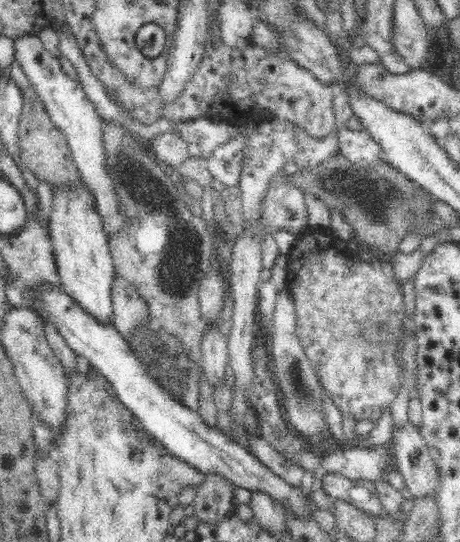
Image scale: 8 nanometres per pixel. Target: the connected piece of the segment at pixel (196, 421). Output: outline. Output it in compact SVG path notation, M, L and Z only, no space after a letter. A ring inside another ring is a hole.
M39 281L35 285L25 285L25 296L27 296L27 307L35 310L39 317L49 322L70 349L77 353L77 356L86 357L90 365L98 369L112 384L118 398L133 412L136 420L145 428L145 431L155 440L161 442L164 448L174 456L180 457L190 466L196 467L201 473L208 476L217 474L222 478L229 480L234 485L245 489L264 489L268 491L275 499L286 501L294 513L309 513L310 509L300 494L300 488L294 488L279 476L275 476L269 468L257 462L255 456L251 456L247 450L244 450L235 439L231 438L225 432L222 432L217 425L209 425L208 421L198 412L185 406L181 401L171 397L171 394L163 387L161 381L150 371L149 366L141 356L133 350L129 342L116 330L111 321L101 321L96 315L89 313L65 288L61 283L49 283L48 281Z

